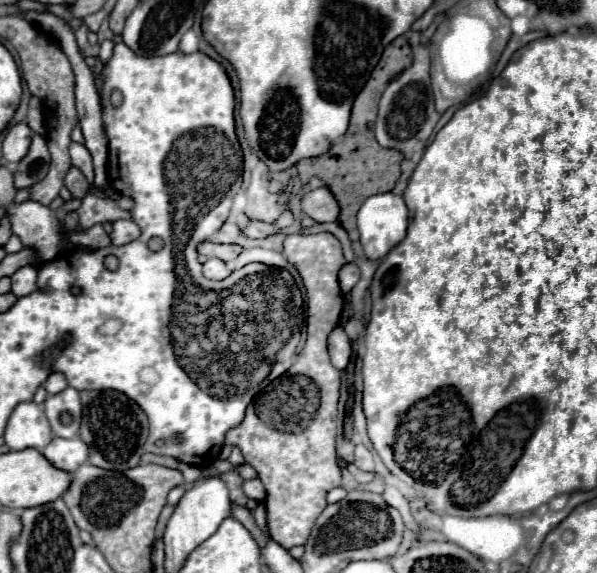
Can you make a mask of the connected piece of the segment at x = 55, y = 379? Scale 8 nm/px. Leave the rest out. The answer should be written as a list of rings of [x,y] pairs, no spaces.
[[[52,373],[46,383],[44,383],[44,389],[48,391],[48,395],[54,395],[54,393],[60,393],[62,389],[66,389],[68,383],[66,383],[66,377],[62,373]]]

